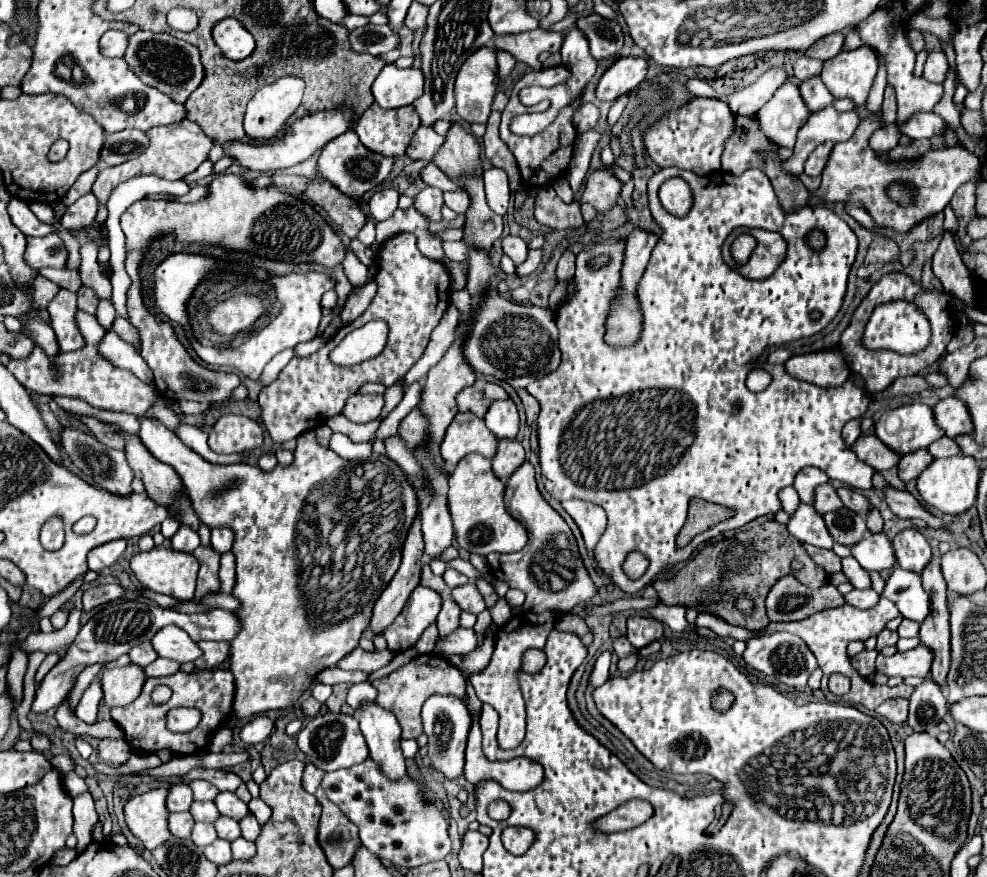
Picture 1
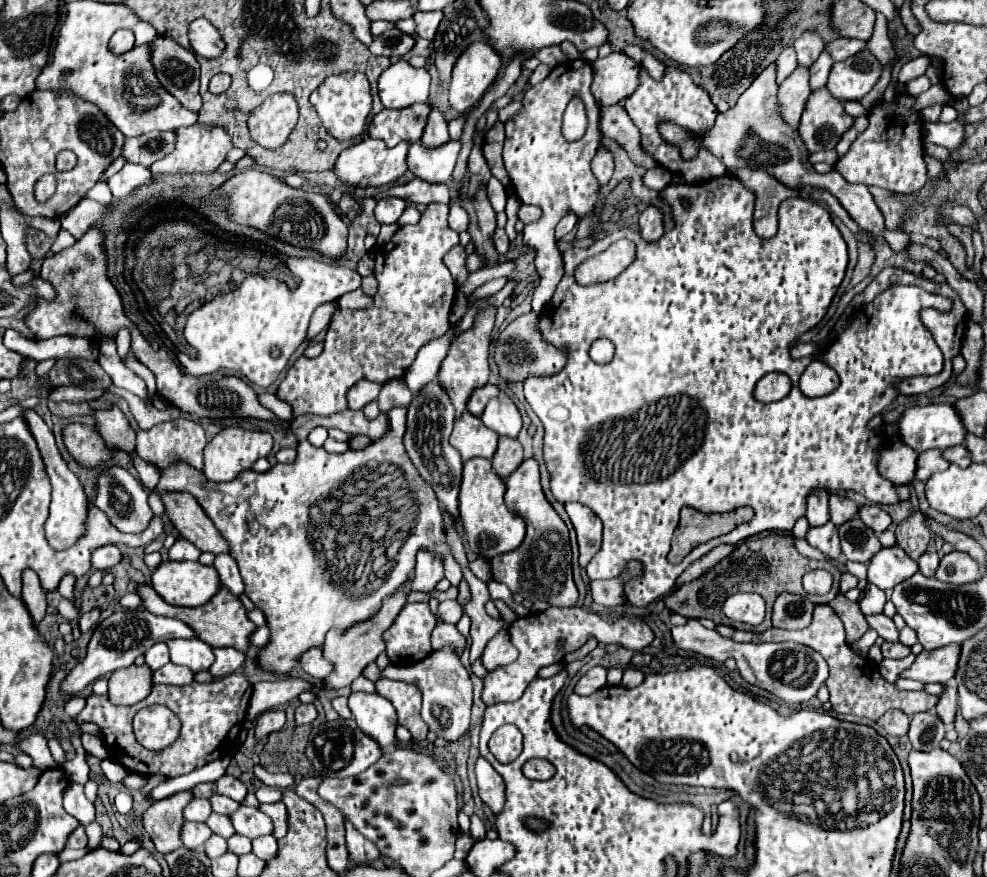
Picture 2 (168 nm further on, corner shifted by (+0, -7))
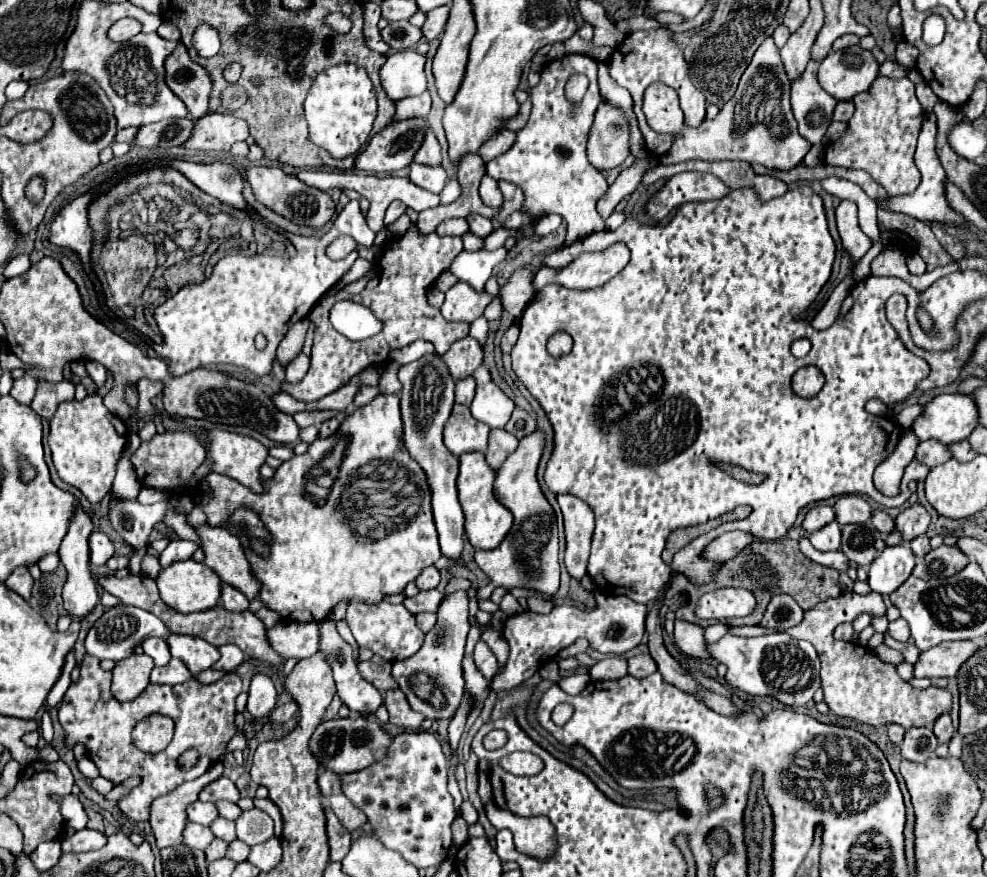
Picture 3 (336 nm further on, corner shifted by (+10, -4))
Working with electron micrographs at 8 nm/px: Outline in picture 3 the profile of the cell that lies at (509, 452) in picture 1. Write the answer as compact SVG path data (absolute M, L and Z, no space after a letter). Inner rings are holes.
M491 430L489 434L489 448L485 452L485 458L487 458L487 464L497 472L501 468L501 464L505 462L505 458L517 448L519 440L505 432L505 430Z

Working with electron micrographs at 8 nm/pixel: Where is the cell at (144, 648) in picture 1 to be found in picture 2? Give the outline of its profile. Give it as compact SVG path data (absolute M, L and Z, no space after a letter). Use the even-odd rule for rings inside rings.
M155 643L147 653L145 653L145 663L155 671L163 665L169 663L169 651L165 643Z

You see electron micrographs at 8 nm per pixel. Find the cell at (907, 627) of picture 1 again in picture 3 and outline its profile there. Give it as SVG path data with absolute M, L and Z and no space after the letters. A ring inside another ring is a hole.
M903 618L895 620L895 622L889 622L889 634L899 640L899 642L907 642L909 640L909 626Z

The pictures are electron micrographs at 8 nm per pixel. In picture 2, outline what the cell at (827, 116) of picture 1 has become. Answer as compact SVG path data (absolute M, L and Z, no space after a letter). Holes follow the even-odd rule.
M823 87L811 91L803 115L799 119L799 135L809 153L833 149L841 135L853 125L853 117L845 117L843 103L833 99Z

